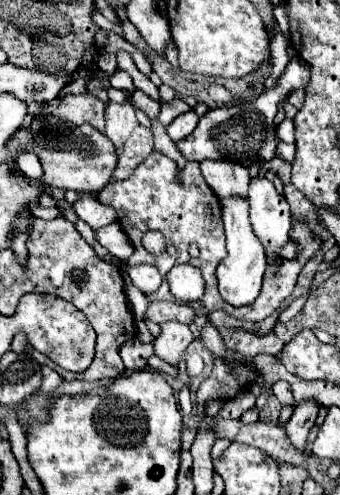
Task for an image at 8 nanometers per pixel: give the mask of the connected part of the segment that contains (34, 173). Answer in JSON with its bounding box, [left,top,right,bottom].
[18,153,43,179]

